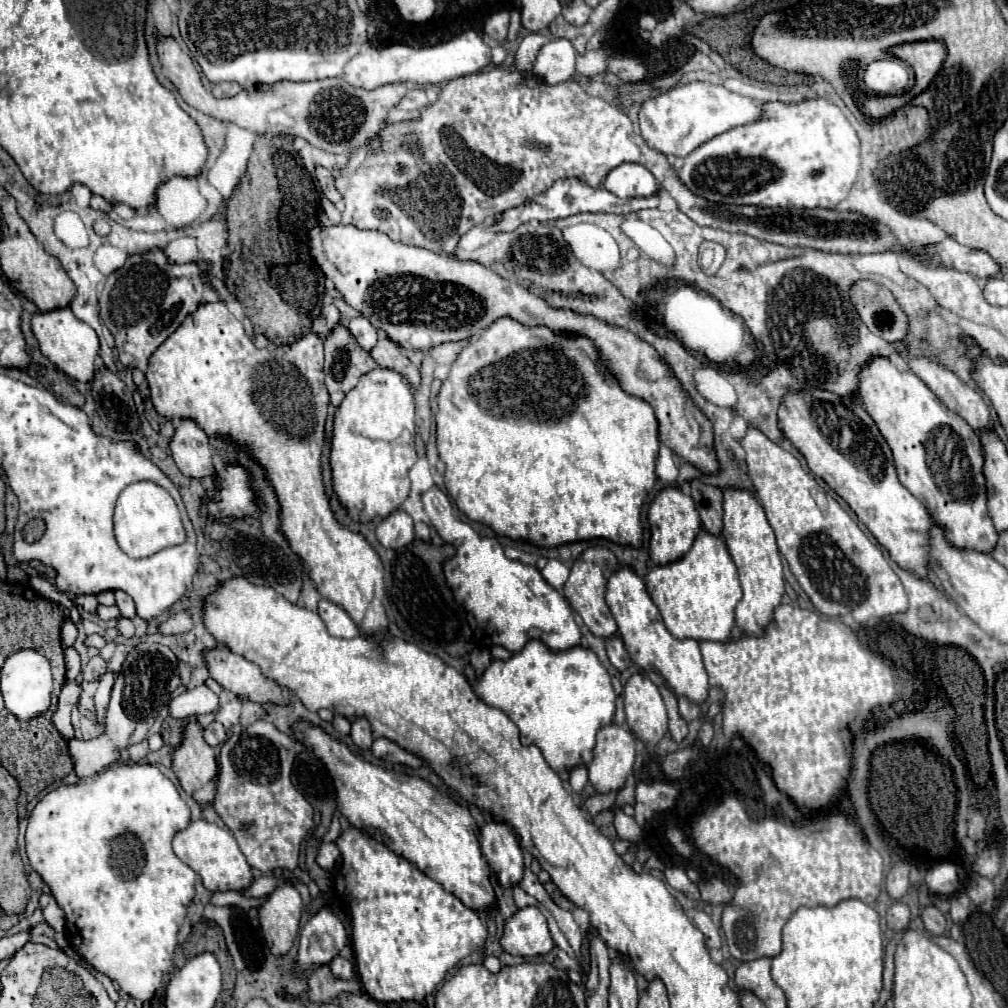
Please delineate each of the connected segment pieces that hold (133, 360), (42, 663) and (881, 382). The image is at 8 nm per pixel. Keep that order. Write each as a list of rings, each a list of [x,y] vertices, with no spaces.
[[[161,248],[131,254],[123,268],[107,276],[105,288],[99,296],[101,318],[115,338],[119,362],[127,368],[139,368],[145,372],[151,354],[203,304],[203,288],[215,292],[209,262],[175,264],[167,260]]]
[[[21,650],[7,658],[3,670],[1,670],[1,694],[5,700],[5,706],[11,714],[15,714],[19,720],[29,720],[33,716],[43,714],[49,708],[53,678],[51,668],[45,656],[41,656],[35,650]]]
[[[873,356],[861,364],[857,394],[893,452],[899,482],[917,500],[927,504],[925,508],[931,518],[943,526],[947,540],[957,548],[991,552],[997,542],[997,530],[987,512],[985,480],[981,472],[983,452],[975,430],[963,418],[957,418],[921,378],[911,372],[901,372],[889,358]]]

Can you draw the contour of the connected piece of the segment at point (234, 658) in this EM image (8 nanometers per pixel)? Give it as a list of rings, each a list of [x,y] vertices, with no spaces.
[[[211,648],[203,652],[209,676],[219,682],[225,690],[245,696],[253,702],[277,702],[285,704],[281,688],[263,676],[259,666],[245,660],[239,654],[233,654],[227,648]]]

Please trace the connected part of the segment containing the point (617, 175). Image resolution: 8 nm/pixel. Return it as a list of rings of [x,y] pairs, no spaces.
[[[625,164],[613,168],[607,176],[603,186],[617,194],[619,198],[633,198],[633,196],[651,196],[659,190],[653,174],[641,164]]]

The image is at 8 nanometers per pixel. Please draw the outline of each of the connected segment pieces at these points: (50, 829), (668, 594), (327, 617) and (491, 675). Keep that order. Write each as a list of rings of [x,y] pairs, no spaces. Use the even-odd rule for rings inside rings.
[[[151,764],[115,766],[115,768],[109,768],[109,770],[93,776],[93,778],[81,780],[75,786],[59,786],[57,790],[53,790],[45,798],[41,798],[39,804],[35,806],[35,810],[29,816],[29,826],[27,826],[27,856],[29,856],[31,866],[49,884],[53,898],[57,900],[57,904],[65,912],[65,920],[67,920],[65,922],[65,934],[67,934],[67,940],[71,942],[71,946],[75,946],[75,950],[79,952],[81,958],[85,958],[99,972],[107,974],[131,998],[149,1000],[151,994],[155,992],[155,988],[161,984],[161,976],[171,972],[171,970],[175,970],[173,962],[171,962],[171,956],[173,956],[175,946],[177,946],[177,930],[183,924],[183,918],[187,914],[187,906],[191,904],[193,894],[195,894],[195,888],[193,888],[195,882],[193,882],[193,870],[187,864],[183,864],[173,854],[171,840],[187,824],[189,824],[189,806],[187,806],[187,802],[179,796],[175,784],[167,776],[163,776],[157,766],[151,766]]]
[[[701,530],[687,554],[665,566],[653,566],[645,576],[645,586],[659,608],[667,630],[675,638],[725,642],[731,636],[735,606],[741,600],[737,566],[721,536]]]
[[[321,600],[317,606],[317,612],[323,618],[329,634],[337,638],[357,638],[357,634],[361,634],[359,628],[349,618],[349,614],[343,608],[339,608],[337,604],[329,600]]]
[[[529,640],[525,648],[517,654],[513,654],[507,662],[503,660],[493,660],[489,668],[483,672],[479,680],[475,680],[475,672],[471,666],[467,666],[467,676],[469,682],[475,690],[475,694],[489,706],[499,708],[505,712],[519,728],[521,734],[521,744],[535,744],[547,764],[563,774],[561,778],[567,780],[567,772],[573,770],[575,766],[587,766],[593,758],[593,746],[595,746],[595,734],[601,726],[613,722],[615,714],[615,692],[611,686],[609,672],[605,666],[599,662],[597,654],[589,648],[583,646],[573,646],[563,652],[553,652],[547,648],[541,640]]]

